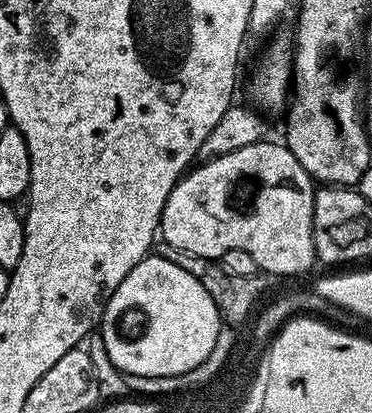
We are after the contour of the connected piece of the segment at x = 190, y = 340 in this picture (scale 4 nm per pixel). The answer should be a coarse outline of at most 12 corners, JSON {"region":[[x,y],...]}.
{"region":[[145,256],[100,321],[126,376],[196,370],[223,335],[212,294]]}

